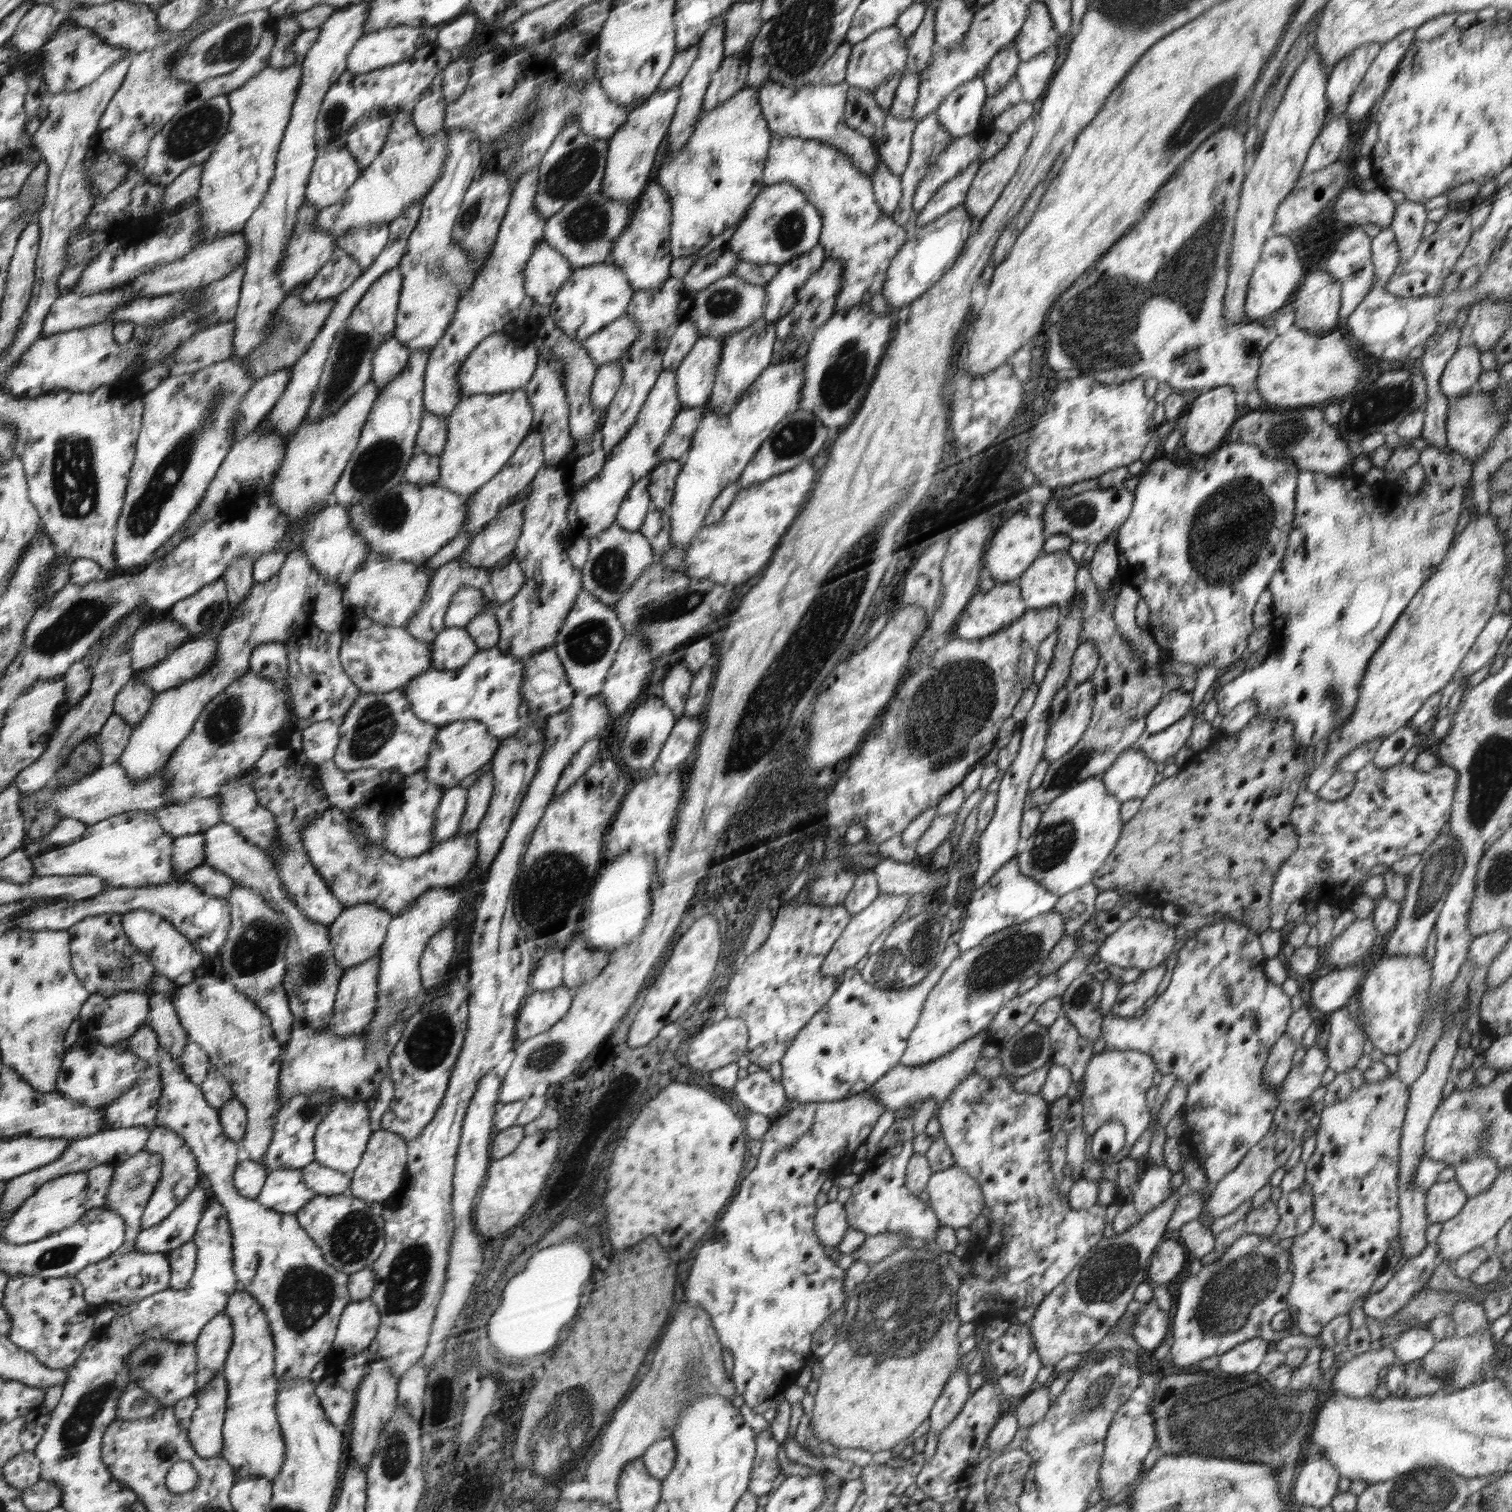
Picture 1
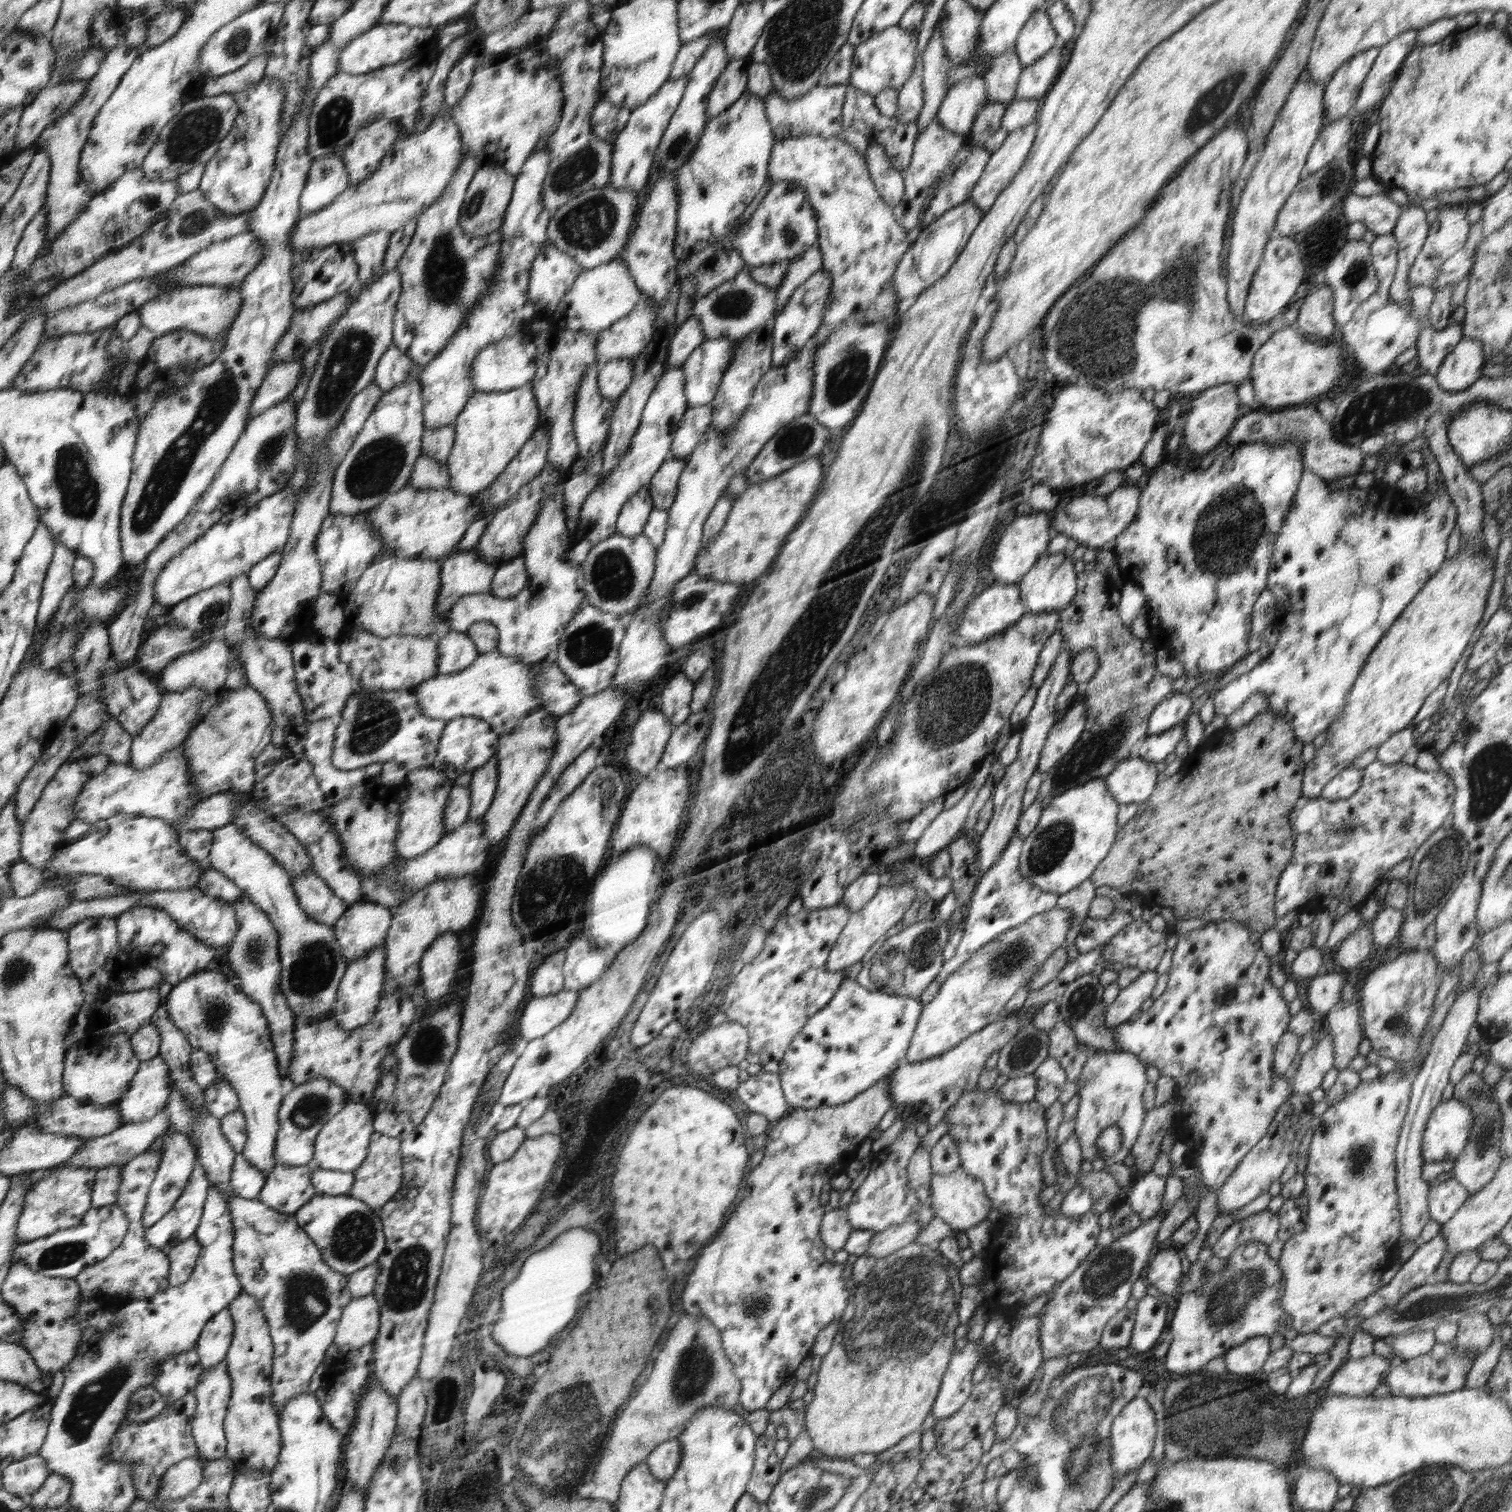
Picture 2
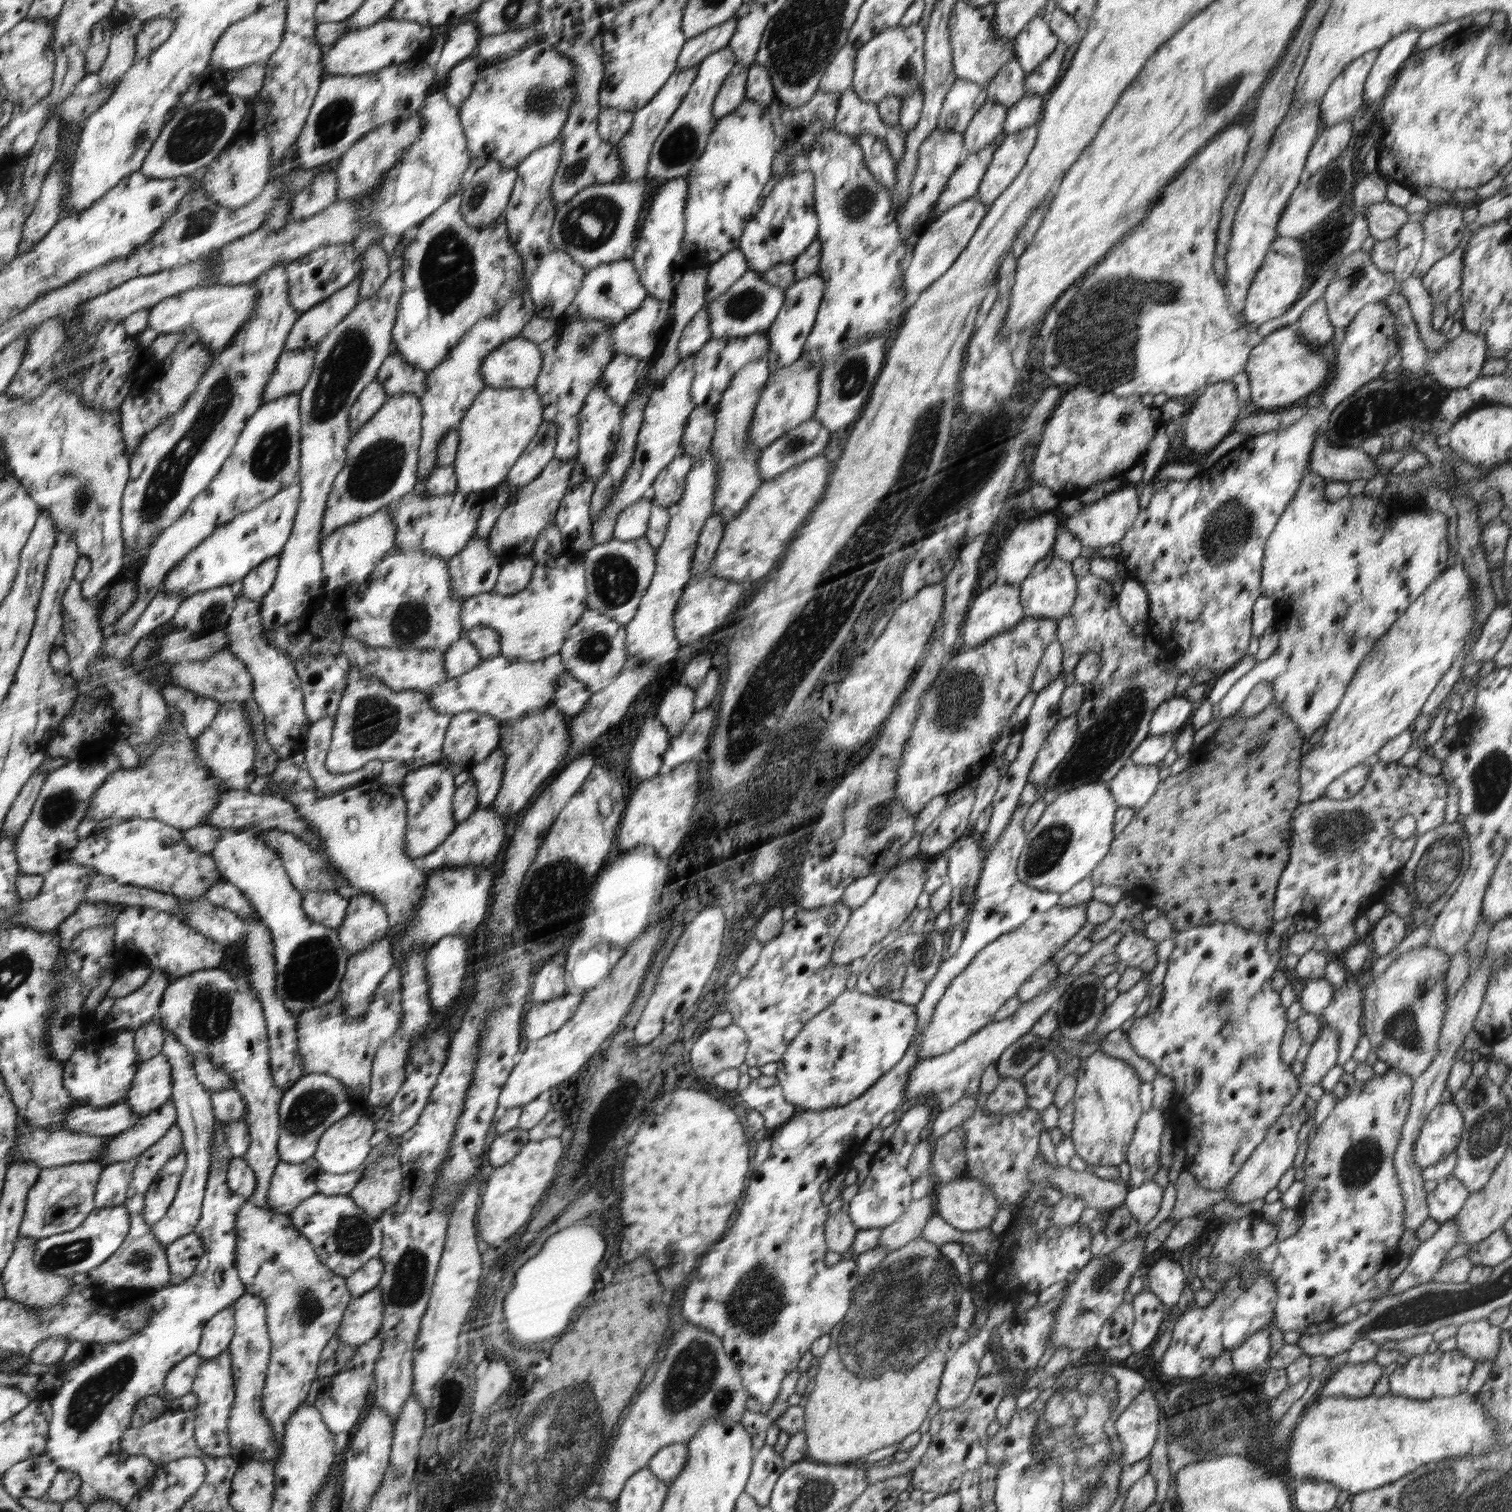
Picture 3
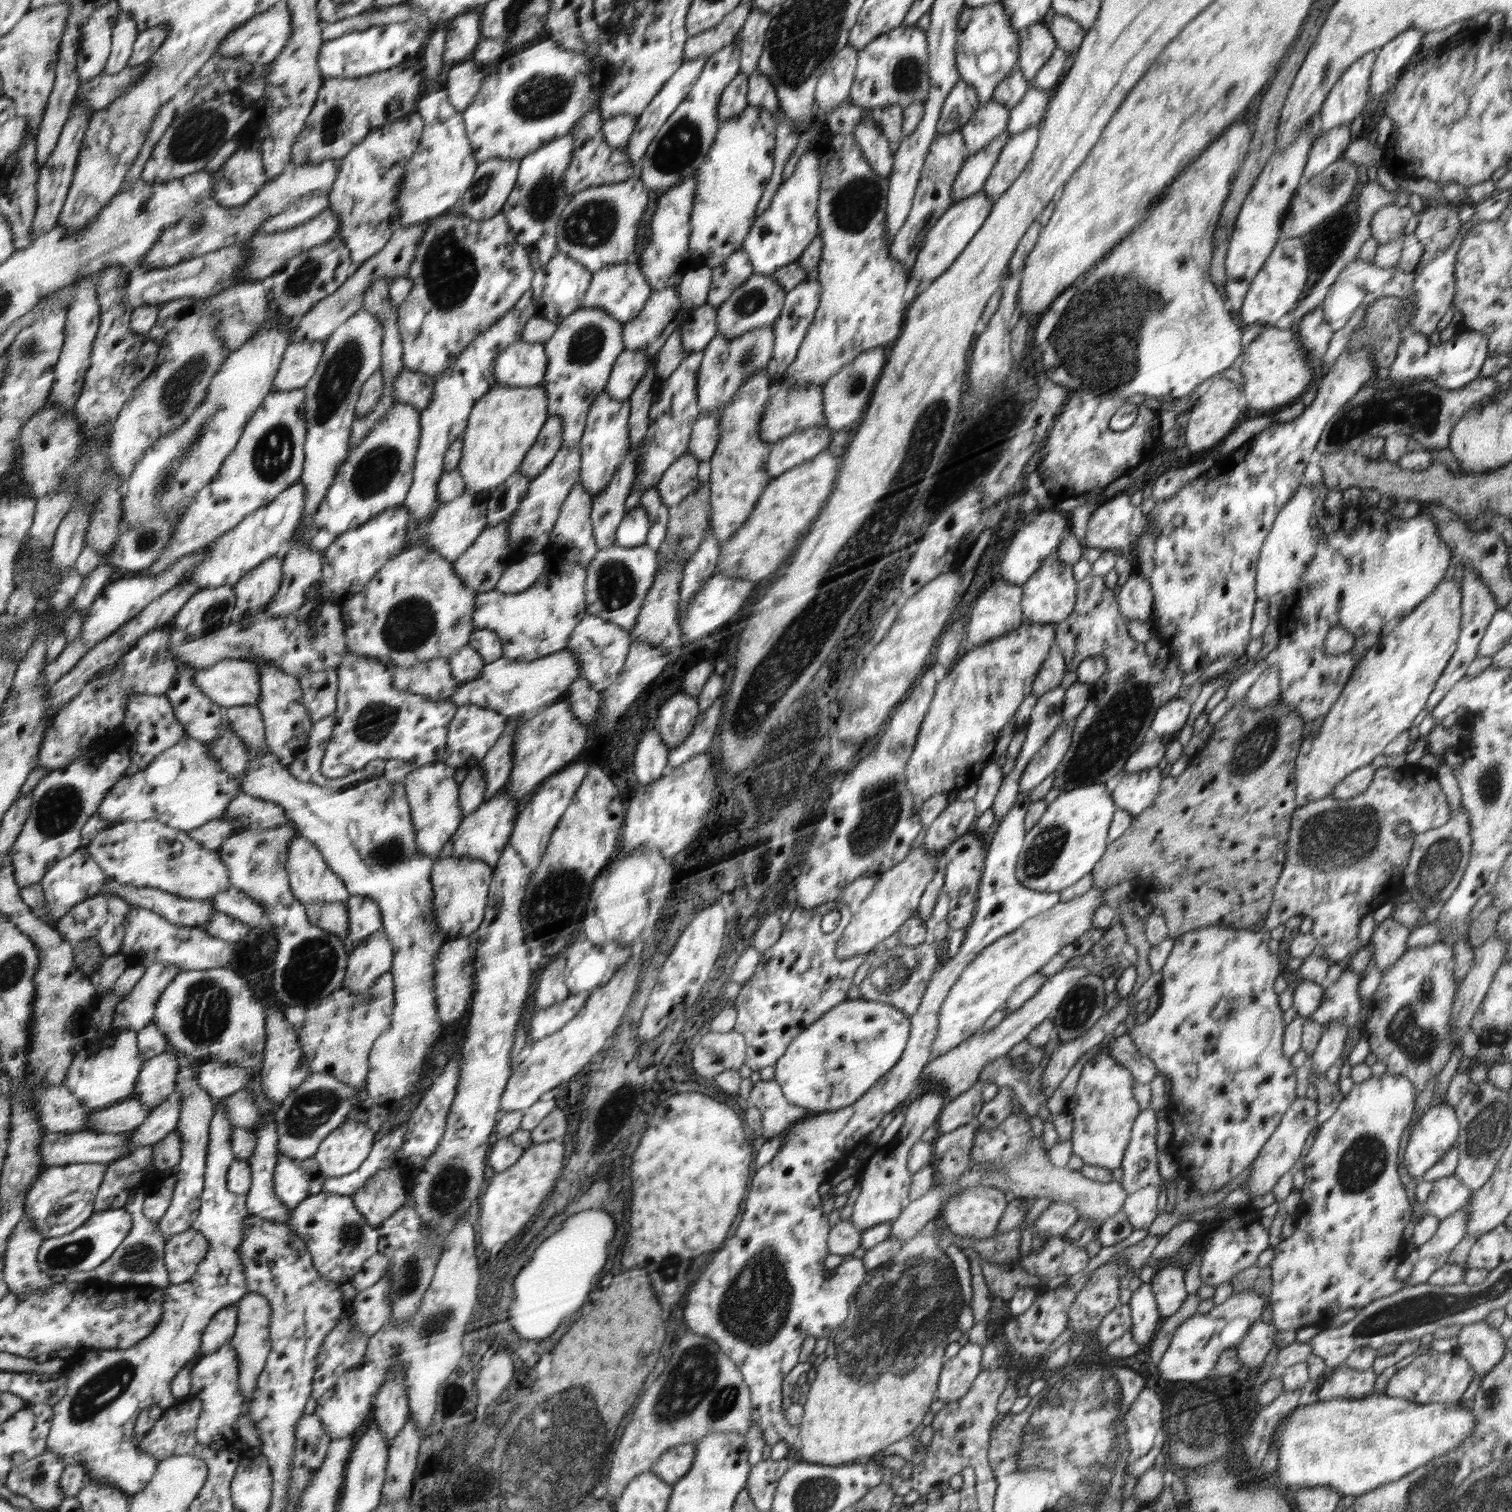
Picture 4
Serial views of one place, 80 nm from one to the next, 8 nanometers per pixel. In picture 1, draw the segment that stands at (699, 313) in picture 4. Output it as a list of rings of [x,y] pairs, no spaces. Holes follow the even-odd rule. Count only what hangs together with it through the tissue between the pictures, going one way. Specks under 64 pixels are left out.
[[[682,321],[665,346],[662,366],[664,371],[676,371],[693,346],[699,340],[700,332],[692,321]]]

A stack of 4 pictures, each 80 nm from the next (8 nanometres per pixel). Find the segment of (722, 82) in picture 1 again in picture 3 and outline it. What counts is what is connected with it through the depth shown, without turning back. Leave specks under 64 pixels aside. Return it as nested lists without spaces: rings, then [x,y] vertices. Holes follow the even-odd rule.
[[[738,62],[738,65],[730,71],[729,78],[720,86],[712,104],[715,120],[724,118],[741,105],[745,99],[748,72],[749,70],[746,69],[746,65],[742,65],[742,62]]]

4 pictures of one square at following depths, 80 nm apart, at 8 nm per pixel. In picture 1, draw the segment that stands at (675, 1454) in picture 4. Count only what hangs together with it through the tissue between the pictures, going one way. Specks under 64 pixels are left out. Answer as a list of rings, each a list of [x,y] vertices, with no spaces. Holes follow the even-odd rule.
[[[671,1438],[662,1439],[642,1455],[643,1462],[654,1478],[664,1480],[677,1461],[677,1448]]]

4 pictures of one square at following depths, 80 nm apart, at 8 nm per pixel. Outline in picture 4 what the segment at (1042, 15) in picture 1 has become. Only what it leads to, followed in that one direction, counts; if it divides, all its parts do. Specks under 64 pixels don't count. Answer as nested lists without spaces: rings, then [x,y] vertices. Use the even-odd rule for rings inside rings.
[[[1044,21],[1035,22],[1018,31],[1020,54],[1018,67],[1026,82],[1032,82],[1040,68],[1052,56],[1057,42]]]

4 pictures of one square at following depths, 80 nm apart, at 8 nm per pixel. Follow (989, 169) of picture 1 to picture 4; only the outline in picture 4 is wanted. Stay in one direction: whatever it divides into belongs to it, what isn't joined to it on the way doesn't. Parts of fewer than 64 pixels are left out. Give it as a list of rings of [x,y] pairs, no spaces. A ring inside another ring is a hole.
[[[1034,126],[1013,134],[1003,146],[994,168],[986,179],[982,192],[992,200],[1000,198],[1010,188],[1015,178],[1026,168],[1036,150],[1039,126]]]

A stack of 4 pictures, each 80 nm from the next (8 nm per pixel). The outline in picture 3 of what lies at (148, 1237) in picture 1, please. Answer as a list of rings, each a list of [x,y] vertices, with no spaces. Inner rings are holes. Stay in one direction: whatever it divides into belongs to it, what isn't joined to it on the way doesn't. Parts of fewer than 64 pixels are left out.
[[[164,1031],[165,1040],[161,1053],[166,1056],[171,1064],[171,1075],[173,1078],[171,1099],[177,1114],[176,1125],[183,1136],[183,1149],[186,1155],[186,1168],[180,1186],[176,1191],[172,1204],[167,1208],[166,1214],[155,1222],[153,1234],[165,1248],[172,1244],[177,1238],[194,1233],[195,1226],[201,1215],[203,1196],[208,1182],[211,1167],[211,1138],[216,1129],[217,1118],[214,1116],[211,1102],[211,1091],[207,1091],[197,1079],[194,1070],[195,1060],[189,1054],[186,1046],[178,1043],[176,1035],[170,1031]]]

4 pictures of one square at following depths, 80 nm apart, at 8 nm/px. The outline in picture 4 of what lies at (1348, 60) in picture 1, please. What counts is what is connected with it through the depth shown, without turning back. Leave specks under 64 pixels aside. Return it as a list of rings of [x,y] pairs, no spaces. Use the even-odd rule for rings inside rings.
[[[1378,49],[1363,54],[1332,87],[1320,107],[1321,133],[1342,124],[1351,124],[1364,110],[1377,54]]]

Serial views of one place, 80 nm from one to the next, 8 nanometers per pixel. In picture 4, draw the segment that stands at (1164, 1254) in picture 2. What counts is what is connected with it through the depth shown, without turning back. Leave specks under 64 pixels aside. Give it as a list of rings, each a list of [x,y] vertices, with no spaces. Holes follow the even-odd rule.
[[[1165,1266],[1157,1270],[1156,1275],[1151,1279],[1149,1285],[1155,1296],[1160,1322],[1176,1314],[1186,1300],[1184,1272],[1185,1269],[1178,1266]]]

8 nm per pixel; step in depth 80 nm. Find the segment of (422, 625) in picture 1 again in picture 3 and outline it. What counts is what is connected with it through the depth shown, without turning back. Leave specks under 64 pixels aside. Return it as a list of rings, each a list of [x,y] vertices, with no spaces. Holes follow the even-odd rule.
[[[476,537],[447,562],[453,593],[468,598],[495,591],[503,561],[490,552],[487,538]]]

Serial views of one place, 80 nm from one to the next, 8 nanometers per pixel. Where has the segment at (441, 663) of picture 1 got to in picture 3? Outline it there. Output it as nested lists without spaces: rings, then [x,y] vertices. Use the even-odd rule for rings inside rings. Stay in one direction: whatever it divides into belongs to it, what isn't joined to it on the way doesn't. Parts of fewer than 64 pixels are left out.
[[[465,636],[445,652],[447,678],[458,678],[481,664],[482,654]]]

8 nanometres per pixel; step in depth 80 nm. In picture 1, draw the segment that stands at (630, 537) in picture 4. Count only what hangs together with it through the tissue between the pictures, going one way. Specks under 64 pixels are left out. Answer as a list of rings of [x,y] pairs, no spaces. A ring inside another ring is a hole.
[[[646,475],[634,485],[625,500],[621,502],[617,514],[617,523],[626,530],[639,531],[646,515],[649,513],[652,496],[649,494],[650,478]]]

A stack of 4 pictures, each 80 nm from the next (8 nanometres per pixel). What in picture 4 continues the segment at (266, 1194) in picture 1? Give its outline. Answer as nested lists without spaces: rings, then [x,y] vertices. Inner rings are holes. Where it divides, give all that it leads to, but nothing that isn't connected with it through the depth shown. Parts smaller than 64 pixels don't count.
[[[278,1152],[274,1190],[282,1204],[290,1210],[296,1209],[306,1198],[320,1193],[324,1189],[324,1181],[314,1157],[299,1161]]]

